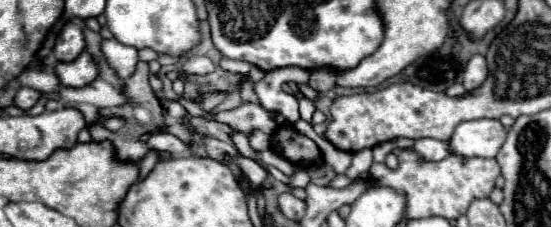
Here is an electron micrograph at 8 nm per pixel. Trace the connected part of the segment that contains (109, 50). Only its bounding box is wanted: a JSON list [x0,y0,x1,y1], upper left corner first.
[100,39,138,79]

